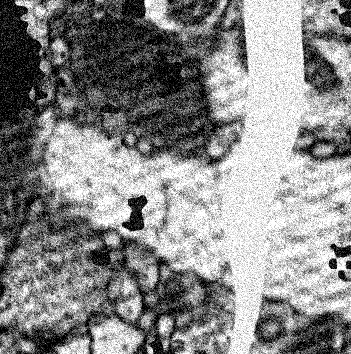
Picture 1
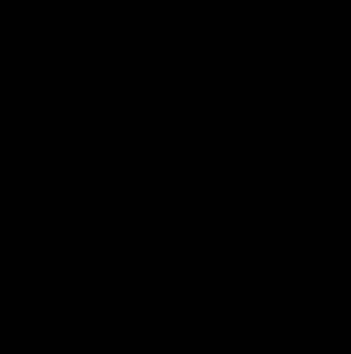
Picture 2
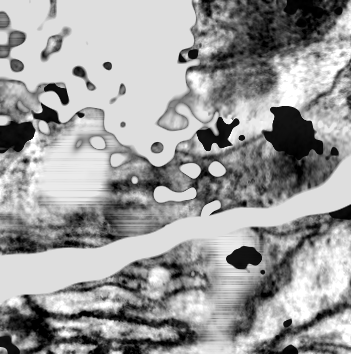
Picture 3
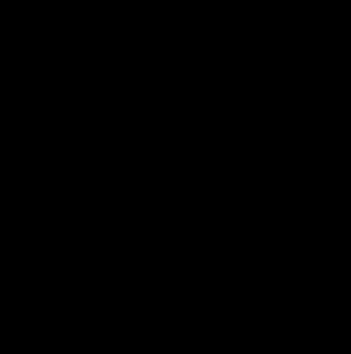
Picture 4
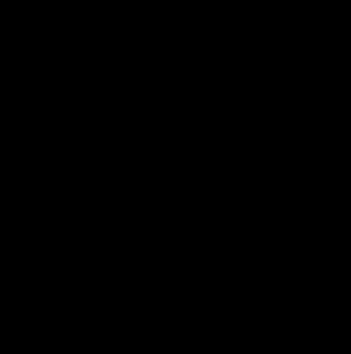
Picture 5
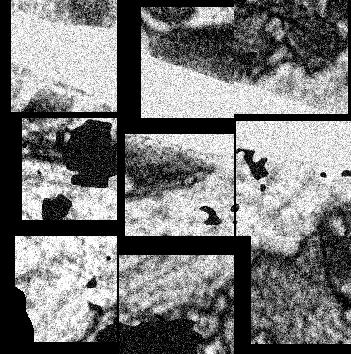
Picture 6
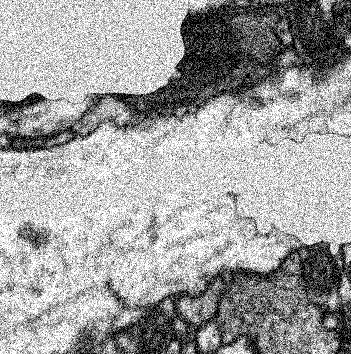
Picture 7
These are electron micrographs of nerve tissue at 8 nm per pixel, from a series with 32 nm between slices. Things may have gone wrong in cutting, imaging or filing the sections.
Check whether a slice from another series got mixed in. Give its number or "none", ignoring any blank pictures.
3

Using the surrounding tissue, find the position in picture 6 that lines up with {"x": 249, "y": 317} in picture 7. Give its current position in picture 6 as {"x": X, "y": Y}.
{"x": 268, "y": 310}

